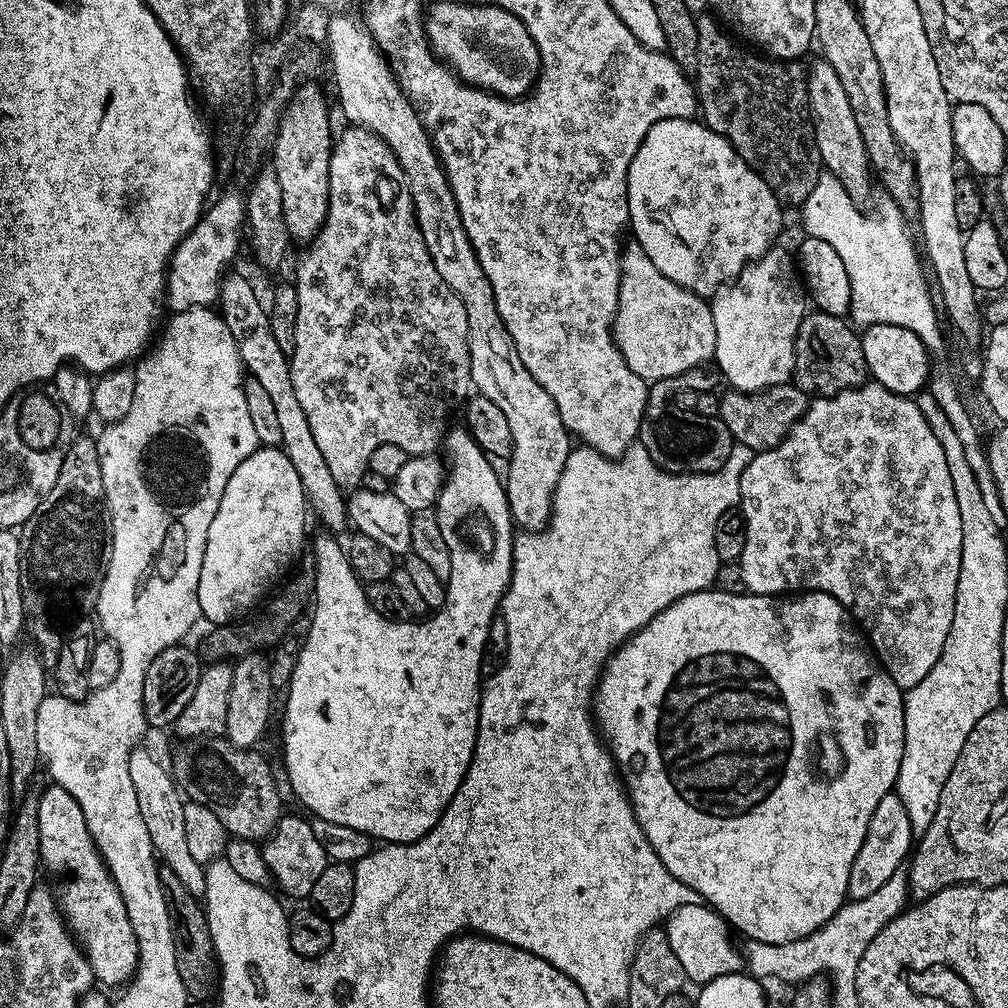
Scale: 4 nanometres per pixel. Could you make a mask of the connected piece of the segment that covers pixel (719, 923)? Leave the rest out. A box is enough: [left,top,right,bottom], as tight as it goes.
[662,902,741,986]

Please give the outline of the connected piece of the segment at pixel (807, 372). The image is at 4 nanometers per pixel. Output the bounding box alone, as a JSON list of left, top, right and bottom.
[791,311,869,398]

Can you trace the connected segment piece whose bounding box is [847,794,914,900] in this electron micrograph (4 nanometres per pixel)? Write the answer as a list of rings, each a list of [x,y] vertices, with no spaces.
[[[895,794],[884,796],[870,818],[870,826],[866,830],[862,850],[858,850],[858,858],[854,858],[854,866],[850,870],[847,899],[870,898],[874,890],[879,890],[885,882],[890,882],[892,875],[905,867],[913,848],[914,833],[910,826],[910,814],[906,814],[906,806],[902,806],[902,798]]]

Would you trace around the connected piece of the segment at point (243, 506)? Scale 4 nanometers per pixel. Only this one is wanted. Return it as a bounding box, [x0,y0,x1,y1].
[198,447,306,626]

